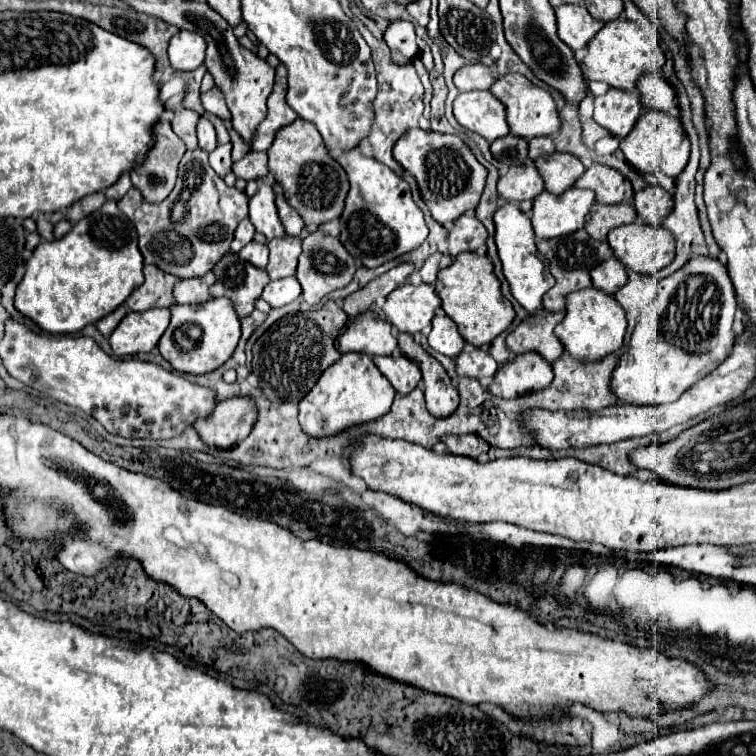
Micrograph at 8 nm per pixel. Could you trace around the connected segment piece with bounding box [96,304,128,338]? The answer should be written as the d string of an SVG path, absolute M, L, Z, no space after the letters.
M124 304L118 306L114 312L110 312L108 316L104 316L102 320L98 320L98 322L96 322L96 328L98 328L106 338L108 338L108 336L112 334L112 330L120 324L120 320L126 316L126 312L128 312L128 310L126 310Z

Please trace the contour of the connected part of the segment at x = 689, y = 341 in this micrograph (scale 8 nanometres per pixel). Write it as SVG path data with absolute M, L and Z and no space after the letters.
M696 256L692 260L688 260L680 270L676 270L674 274L670 274L668 278L660 280L658 282L658 292L656 292L656 298L648 304L648 310L644 310L638 318L638 324L632 332L632 338L630 338L630 350L622 356L620 360L620 366L612 372L612 390L614 394L620 398L620 402L624 404L668 404L668 402L674 402L682 396L684 390L688 390L692 384L696 384L700 378L708 376L714 368L718 368L722 364L722 360L726 360L726 356L730 356L732 348L734 348L734 332L732 332L732 322L734 322L734 314L736 314L736 298L734 298L734 286L728 278L728 272L726 272L726 266L718 260L718 258L712 258L712 256Z

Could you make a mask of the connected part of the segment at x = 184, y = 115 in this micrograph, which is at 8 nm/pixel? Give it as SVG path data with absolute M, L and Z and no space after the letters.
M176 110L174 112L174 118L172 118L172 130L176 132L176 136L180 136L184 140L184 144L188 146L188 150L194 150L198 148L198 142L196 142L196 122L198 122L200 114L194 112L194 110Z

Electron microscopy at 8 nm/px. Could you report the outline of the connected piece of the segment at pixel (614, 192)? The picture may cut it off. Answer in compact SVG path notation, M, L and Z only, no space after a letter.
M592 164L590 168L586 168L586 172L576 180L574 186L594 190L598 204L628 202L634 196L630 182L620 172L602 164Z

